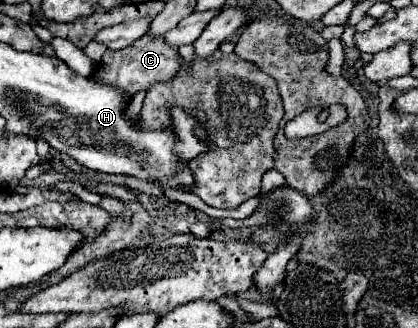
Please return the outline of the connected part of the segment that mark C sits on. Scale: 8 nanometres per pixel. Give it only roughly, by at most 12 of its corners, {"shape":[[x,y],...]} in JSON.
{"shape":[[143,35],[127,49],[107,49],[95,81],[131,97],[177,69],[165,37]]}

